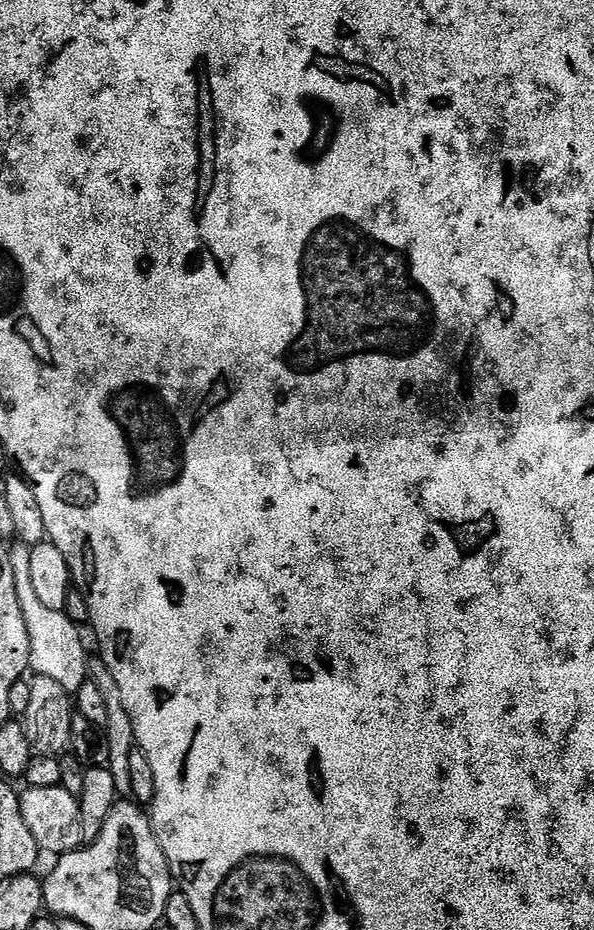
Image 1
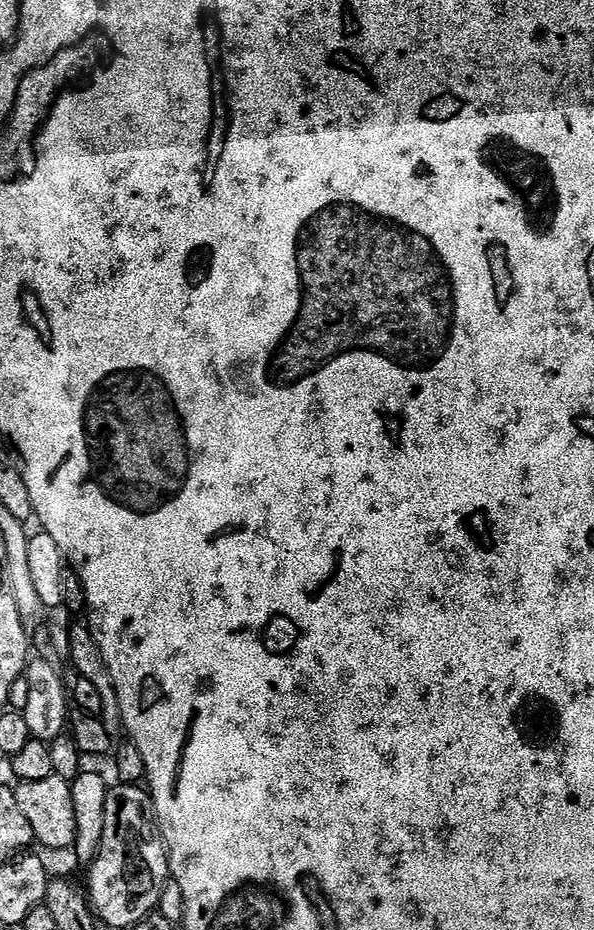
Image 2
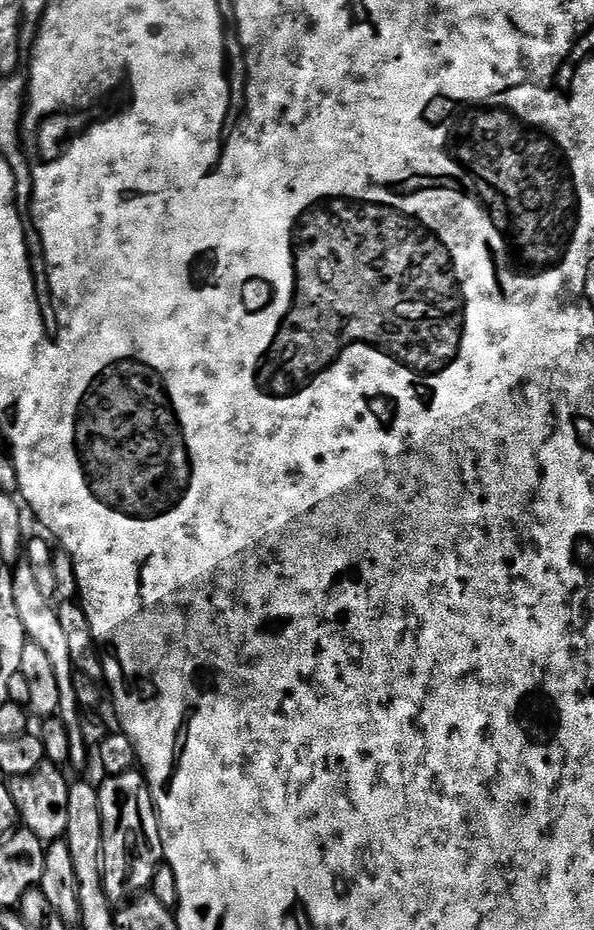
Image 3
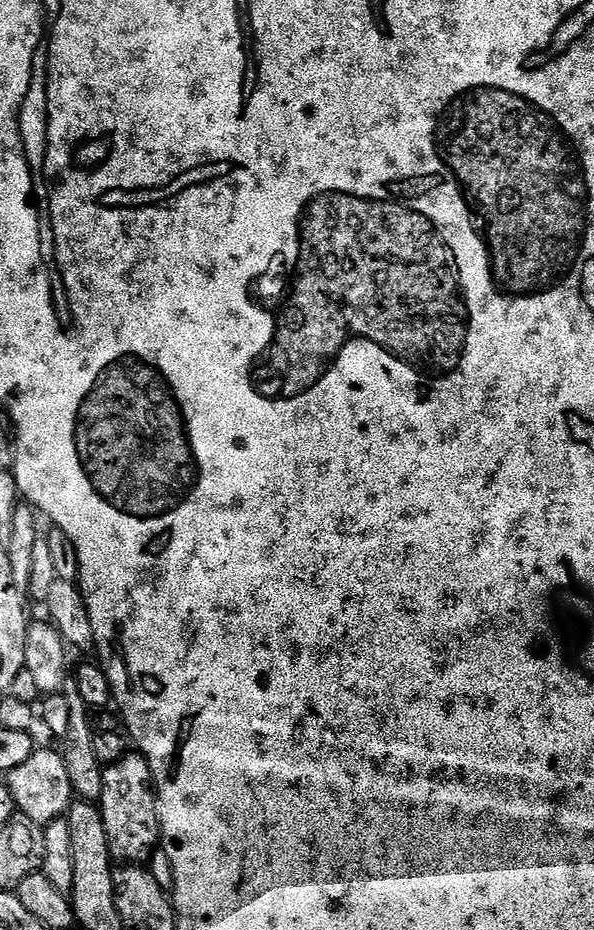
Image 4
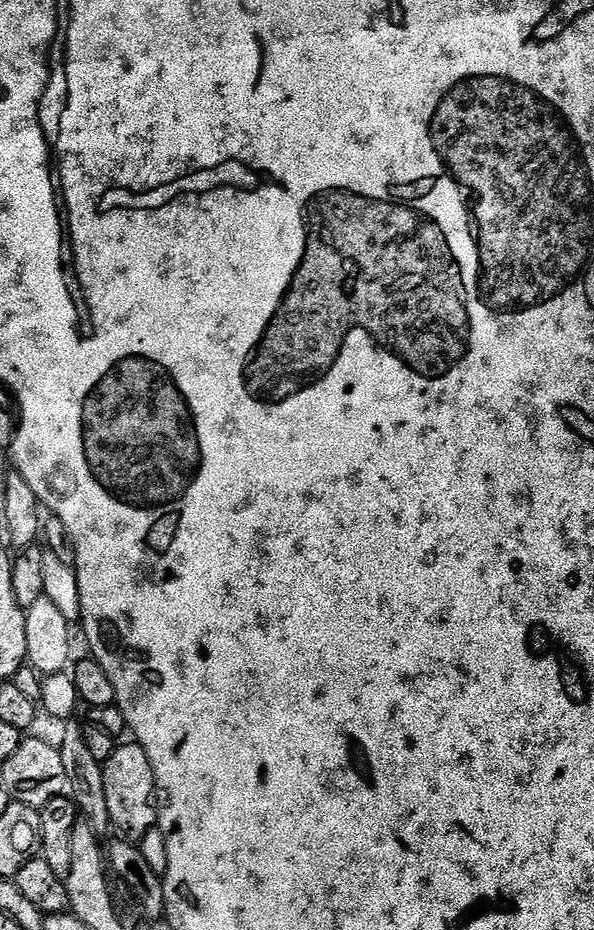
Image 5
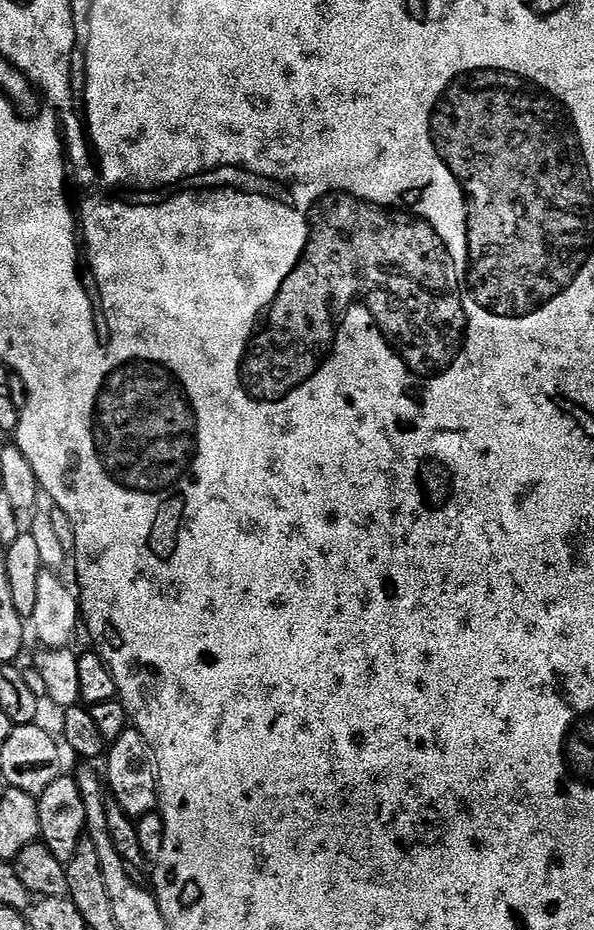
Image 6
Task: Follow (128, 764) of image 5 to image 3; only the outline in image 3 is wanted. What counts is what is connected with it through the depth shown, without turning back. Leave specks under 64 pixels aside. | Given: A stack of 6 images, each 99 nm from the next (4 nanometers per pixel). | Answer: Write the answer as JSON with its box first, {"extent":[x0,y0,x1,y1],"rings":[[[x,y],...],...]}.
{"extent":[99,770,164,906],"rings":[[[133,770],[99,781],[104,847],[104,889],[113,905],[120,906],[147,893],[164,863],[160,819],[148,780],[143,771]]]}

